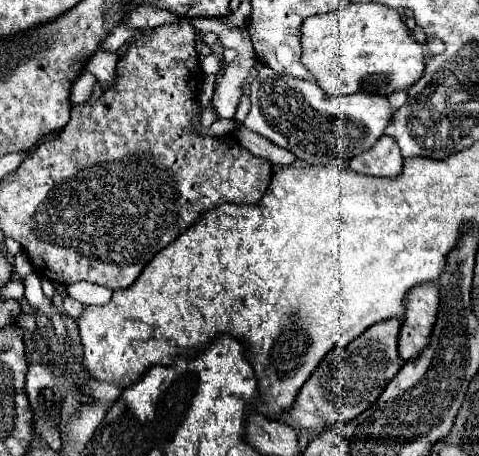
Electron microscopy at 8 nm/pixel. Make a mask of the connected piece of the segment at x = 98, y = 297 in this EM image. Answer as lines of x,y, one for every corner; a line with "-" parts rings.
81,281
68,286
67,293
85,306
103,306
109,303
113,291
97,284

